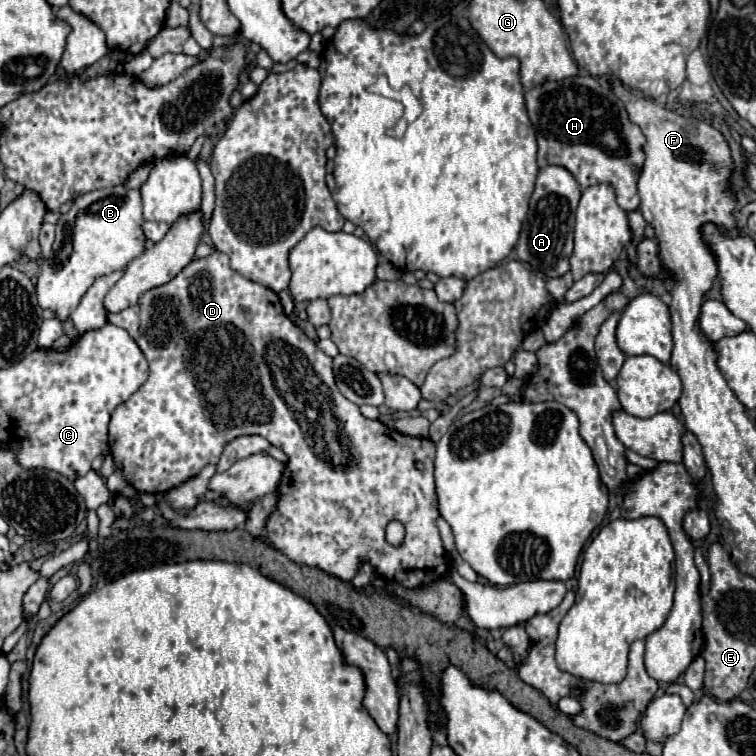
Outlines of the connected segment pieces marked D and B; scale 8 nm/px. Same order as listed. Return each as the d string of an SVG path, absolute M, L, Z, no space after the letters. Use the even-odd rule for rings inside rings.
M214 252L206 258L196 258L192 260L184 270L180 270L168 284L162 284L160 288L152 288L148 290L144 296L140 296L138 300L138 310L140 310L140 336L136 338L136 344L140 346L140 350L144 352L148 364L150 364L150 376L144 382L144 386L130 396L130 400L122 402L110 418L110 426L108 426L108 444L110 444L110 454L116 462L116 468L124 474L124 478L128 480L128 484L132 488L136 488L138 492L146 492L146 494L160 494L160 492L168 492L170 488L176 488L180 484L184 484L186 480L194 478L206 464L218 464L218 458L224 450L224 446L228 442L232 442L238 436L264 436L272 446L278 446L284 450L284 454L288 456L282 480L278 484L278 504L274 508L274 512L270 514L268 522L266 522L266 536L270 540L270 544L274 548L278 548L280 552L284 552L290 560L298 562L298 564L306 564L306 566L316 566L320 570L324 570L330 576L336 576L338 580L350 582L354 578L354 574L360 568L360 562L370 562L376 570L378 576L384 576L388 580L398 582L404 588L420 588L420 586L428 586L434 580L440 580L446 576L448 568L450 568L450 560L448 556L444 558L444 546L438 534L438 502L436 502L436 488L434 488L434 442L430 438L416 438L416 436L406 436L400 434L394 428L388 428L386 424L382 424L380 420L368 420L360 414L358 406L352 404L350 400L346 400L340 390L334 384L334 374L332 374L332 358L326 356L316 342L312 342L282 310L280 298L276 296L276 292L272 292L270 288L252 282L244 276L240 276L236 270L230 268L230 260L224 252ZM414 460L422 460L424 462L424 472L420 472L414 466ZM390 520L400 520L406 526L406 540L400 548L394 548L386 542L384 538L384 530L386 524Z
M112 186L78 196L72 208L56 222L56 240L50 260L40 262L36 282L38 304L54 310L58 320L66 320L96 278L114 270L124 270L128 262L144 252L146 238L142 222L142 200L138 190Z

